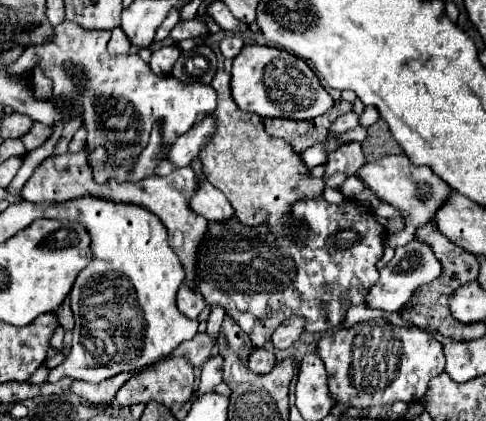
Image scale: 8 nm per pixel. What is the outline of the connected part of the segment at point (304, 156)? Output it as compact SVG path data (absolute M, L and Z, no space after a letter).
M317 143L317 145L313 145L311 149L303 151L299 157L301 157L303 165L305 165L305 167L309 167L309 169L313 169L315 165L319 165L319 163L325 163L325 161L327 161L325 151L323 151L323 145L321 145L321 143Z

